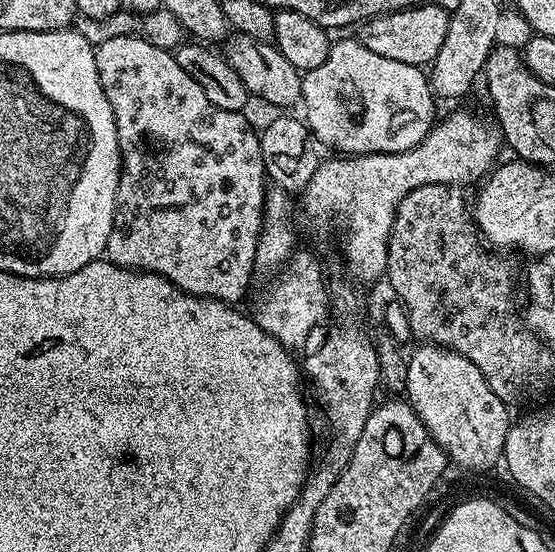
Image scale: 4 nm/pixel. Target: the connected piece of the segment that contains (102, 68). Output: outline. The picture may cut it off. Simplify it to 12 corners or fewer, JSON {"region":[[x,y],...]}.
{"region":[[95,46],[118,131],[104,252],[240,303],[260,134],[175,52]]}

